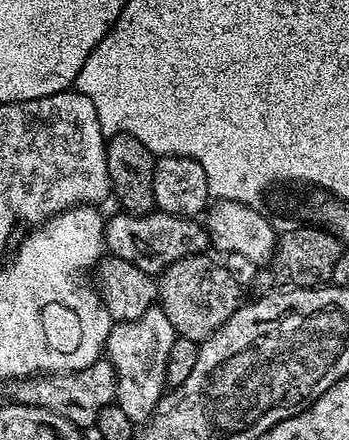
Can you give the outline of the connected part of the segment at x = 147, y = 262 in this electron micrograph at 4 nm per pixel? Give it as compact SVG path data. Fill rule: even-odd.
M116 211L112 217L106 218L103 244L110 256L125 259L141 267L141 271L146 273L160 275L178 260L202 254L208 248L209 238L206 228L190 217L178 217L158 211L140 214Z

